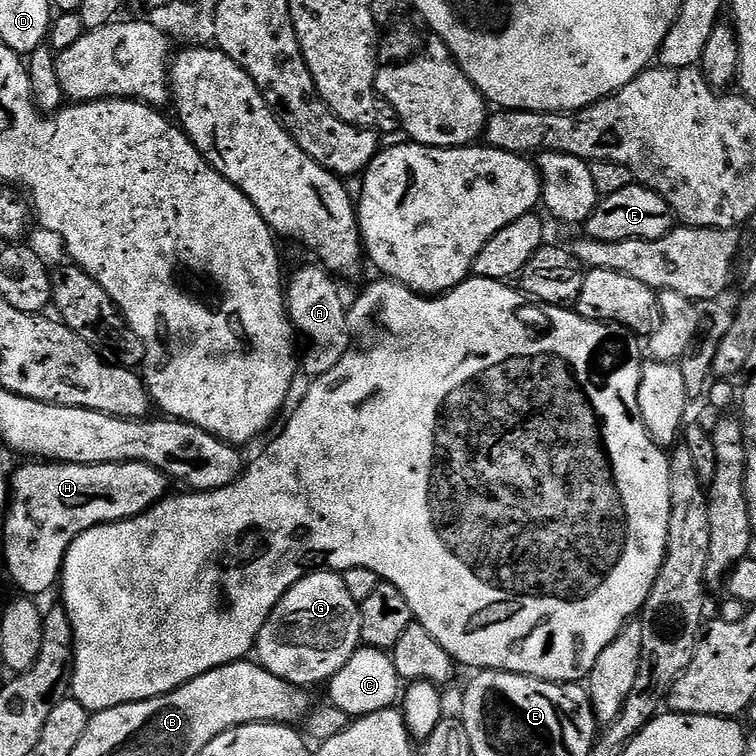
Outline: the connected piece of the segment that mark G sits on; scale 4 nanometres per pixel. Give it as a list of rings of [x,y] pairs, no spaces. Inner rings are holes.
[[[317,570],[309,572],[276,603],[276,608],[270,614],[266,626],[256,639],[254,649],[255,659],[270,674],[282,678],[288,684],[309,686],[331,680],[346,662],[361,647],[360,638],[360,606],[357,600],[350,598],[346,591],[346,582],[343,575],[332,570]]]

